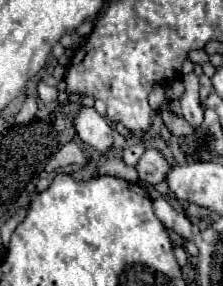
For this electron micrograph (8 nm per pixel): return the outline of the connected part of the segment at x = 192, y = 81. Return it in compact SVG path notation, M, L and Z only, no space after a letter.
M191 72L191 74L183 76L183 84L185 84L185 94L179 100L181 114L189 124L199 126L203 122L203 106L199 100L199 78L197 78L197 74Z

